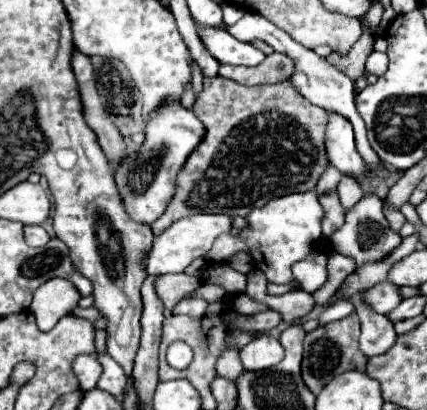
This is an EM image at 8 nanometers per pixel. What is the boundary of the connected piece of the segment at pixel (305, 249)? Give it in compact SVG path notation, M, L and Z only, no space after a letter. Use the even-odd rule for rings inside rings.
M299 192L299 194L287 194L281 198L273 198L263 208L255 208L249 212L247 230L239 232L237 238L233 234L223 234L223 238L217 238L215 246L203 258L209 264L227 262L237 250L245 250L253 256L255 266L263 270L269 282L291 284L295 289L300 289L299 283L292 275L292 266L295 262L303 260L321 240L323 236L321 218L323 218L323 208L319 206L315 192Z

